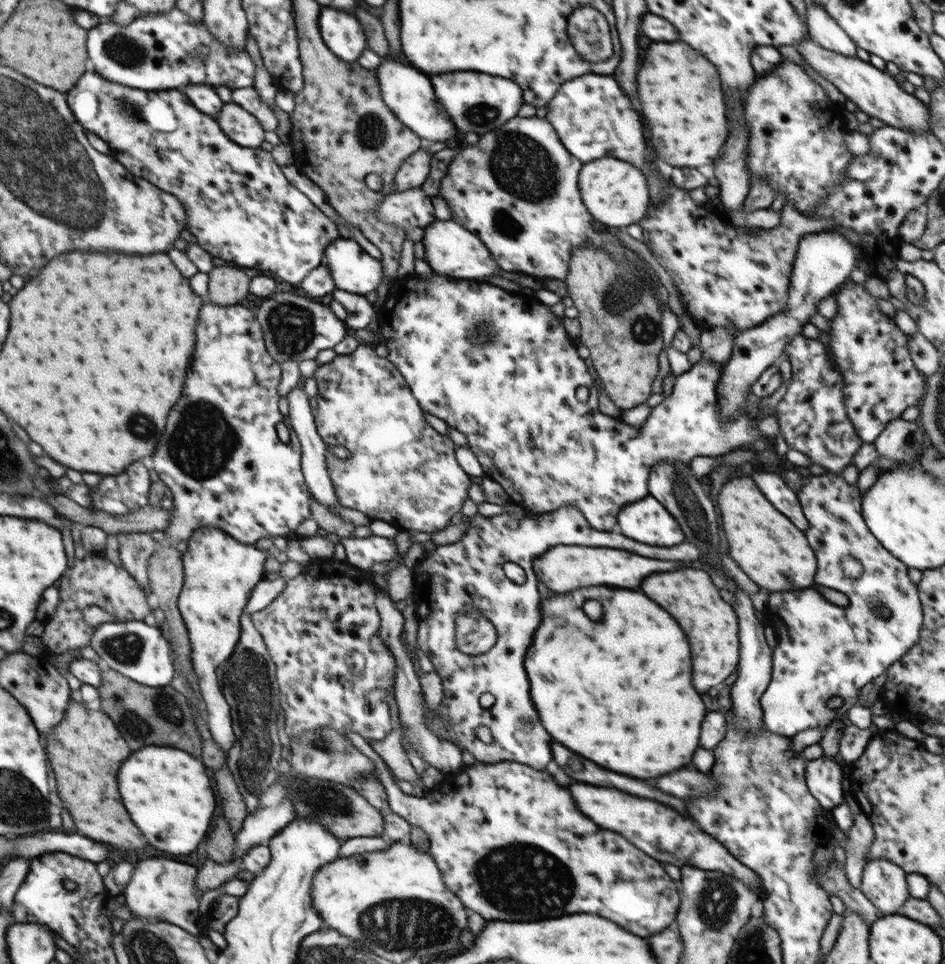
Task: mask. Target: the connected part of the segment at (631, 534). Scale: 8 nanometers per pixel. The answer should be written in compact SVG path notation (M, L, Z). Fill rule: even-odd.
M650 494L636 504L624 506L618 524L628 538L648 546L674 546L684 540L678 522Z

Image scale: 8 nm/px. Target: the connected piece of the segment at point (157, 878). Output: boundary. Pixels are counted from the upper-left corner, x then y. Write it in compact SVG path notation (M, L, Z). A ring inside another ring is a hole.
M150 858L134 866L134 874L124 890L125 904L135 916L151 922L162 921L181 925L199 935L200 896L197 888L198 870L190 864Z

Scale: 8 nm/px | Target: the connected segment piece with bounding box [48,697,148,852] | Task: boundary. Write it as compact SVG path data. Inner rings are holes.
M78 697L70 700L64 718L48 738L50 762L56 772L58 794L74 818L79 835L114 846L122 852L142 850L148 840L130 820L118 792L118 768L130 756L130 748L118 734L114 722L97 705L82 704Z

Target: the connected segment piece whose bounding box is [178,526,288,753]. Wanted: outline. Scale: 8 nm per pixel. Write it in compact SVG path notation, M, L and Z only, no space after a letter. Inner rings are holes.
M202 526L187 542L185 558L185 587L178 599L178 610L185 618L193 649L193 668L197 676L198 691L203 697L206 719L213 740L221 750L229 749L237 738L233 730L233 714L224 691L218 685L216 668L226 662L241 640L241 616L254 586L262 580L262 564L268 557L276 557L282 564L288 560L286 550L275 546L269 550L256 550L255 544L234 540L229 533L214 526Z

